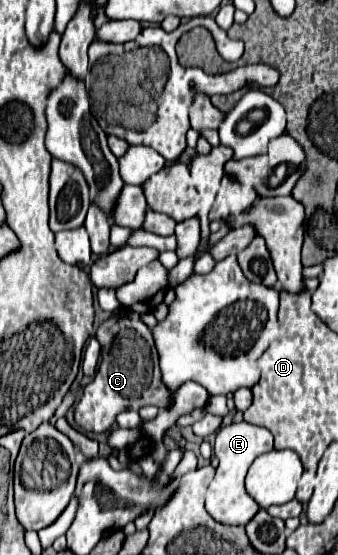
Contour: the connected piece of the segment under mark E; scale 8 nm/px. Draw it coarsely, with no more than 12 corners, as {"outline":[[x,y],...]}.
{"outline":[[221,426],[219,460],[205,508],[245,526],[259,506],[243,482],[251,462],[273,450],[269,430]]}

